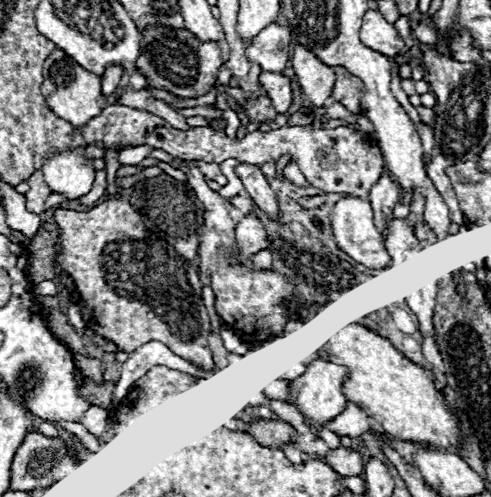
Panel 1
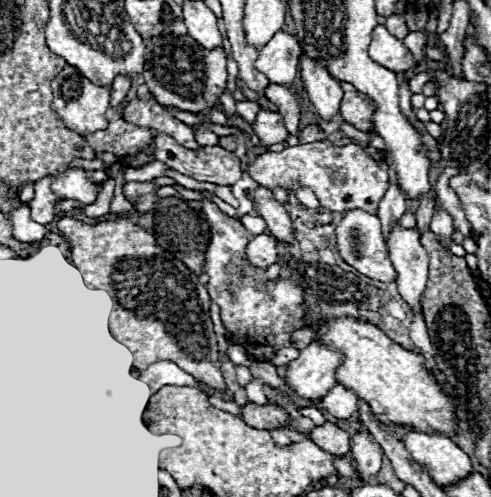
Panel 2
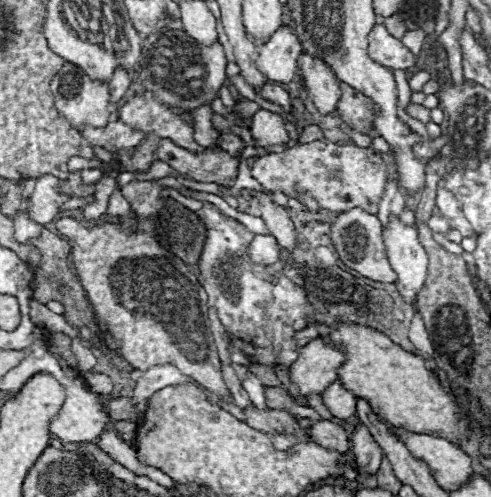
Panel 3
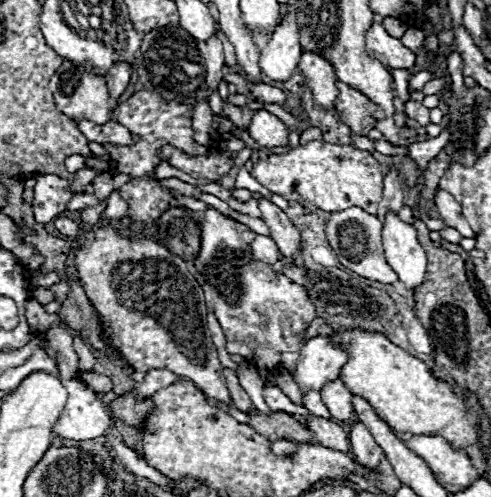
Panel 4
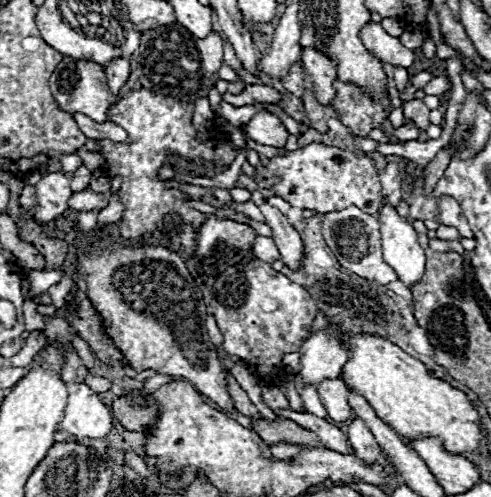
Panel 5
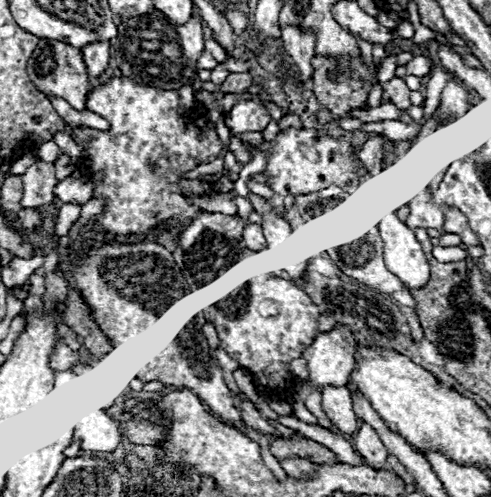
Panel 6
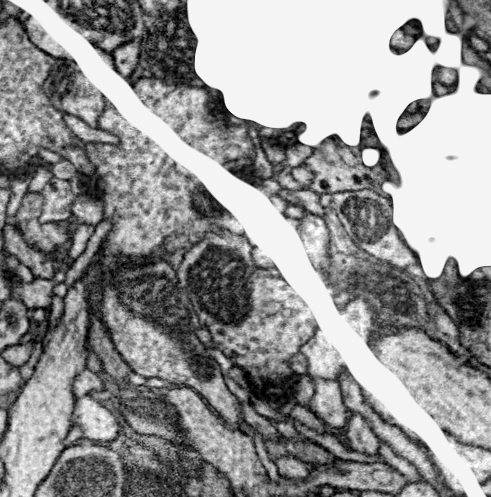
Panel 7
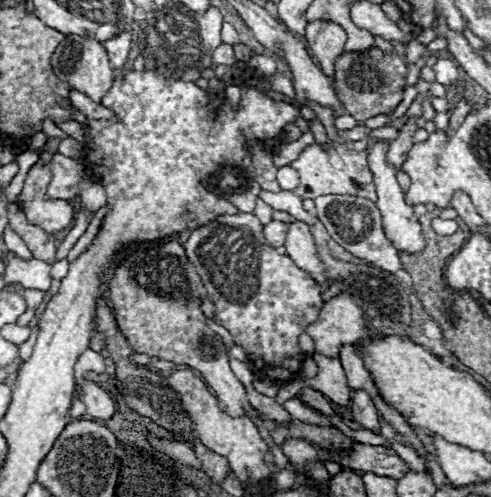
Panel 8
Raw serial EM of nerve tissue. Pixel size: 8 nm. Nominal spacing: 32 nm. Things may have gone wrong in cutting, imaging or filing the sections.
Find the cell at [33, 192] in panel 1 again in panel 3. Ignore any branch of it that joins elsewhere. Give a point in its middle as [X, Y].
[46, 201]

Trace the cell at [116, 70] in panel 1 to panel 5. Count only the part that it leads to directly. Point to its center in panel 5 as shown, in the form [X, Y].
[118, 72]

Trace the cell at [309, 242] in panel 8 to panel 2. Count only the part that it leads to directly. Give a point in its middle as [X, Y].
[280, 224]

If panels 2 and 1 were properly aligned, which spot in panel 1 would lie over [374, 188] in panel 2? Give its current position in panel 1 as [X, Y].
[365, 172]

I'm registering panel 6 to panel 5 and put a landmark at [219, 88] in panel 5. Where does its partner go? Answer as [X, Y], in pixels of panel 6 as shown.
[202, 77]

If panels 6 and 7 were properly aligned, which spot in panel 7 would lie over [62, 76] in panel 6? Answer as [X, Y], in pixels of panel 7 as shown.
[79, 97]

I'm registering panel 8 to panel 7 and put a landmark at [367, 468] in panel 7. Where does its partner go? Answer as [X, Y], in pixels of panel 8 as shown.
[371, 449]

